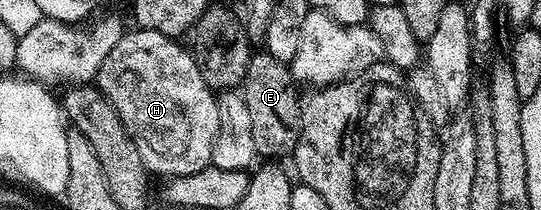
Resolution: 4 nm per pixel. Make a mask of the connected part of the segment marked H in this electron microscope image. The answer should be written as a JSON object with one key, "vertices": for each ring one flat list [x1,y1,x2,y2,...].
{"vertices":[[134,27,126,31,115,44,115,50,107,54,107,62,98,70,96,87,115,106,130,138,139,150,146,169,150,173,172,178,202,172,213,163,213,151,219,134,218,97,203,82,203,74,197,65,196,55,189,52,174,37,164,36,155,30]]}

